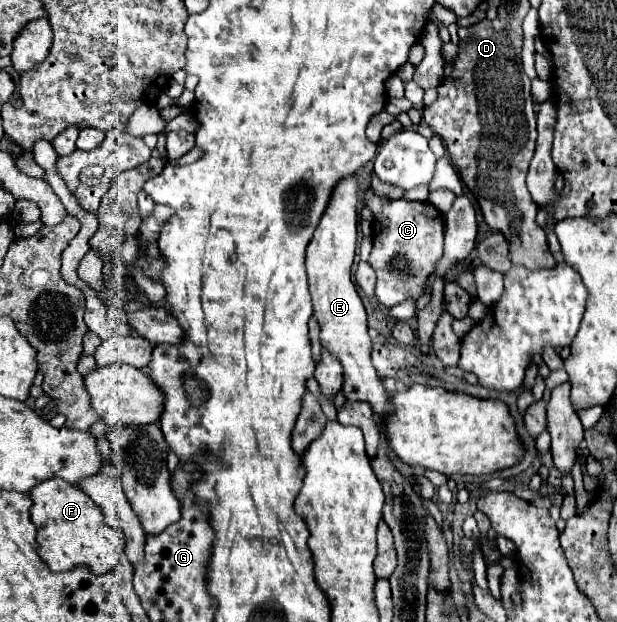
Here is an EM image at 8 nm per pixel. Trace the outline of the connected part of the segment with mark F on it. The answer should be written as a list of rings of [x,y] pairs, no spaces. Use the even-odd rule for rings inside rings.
[[[60,478],[40,482],[30,492],[32,522],[36,526],[38,554],[52,572],[66,572],[76,566],[88,566],[92,574],[106,574],[114,570],[124,552],[124,534],[110,528],[100,514],[100,508],[76,486]]]

